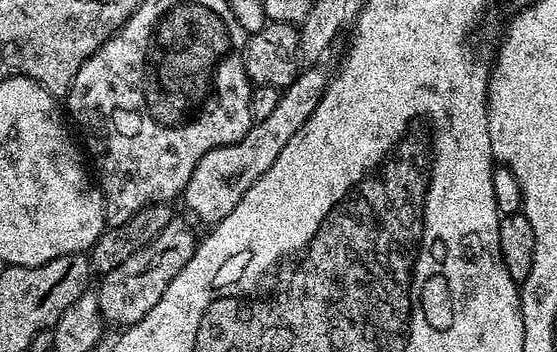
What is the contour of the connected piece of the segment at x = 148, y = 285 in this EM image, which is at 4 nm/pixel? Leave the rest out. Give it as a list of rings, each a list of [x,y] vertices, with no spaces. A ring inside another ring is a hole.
[[[178,218],[171,219],[170,225],[163,230],[148,246],[141,248],[135,256],[128,258],[128,262],[120,262],[116,270],[105,273],[102,280],[96,284],[96,295],[100,302],[103,321],[107,325],[119,324],[119,329],[125,330],[140,322],[160,298],[164,298],[164,290],[184,270],[184,266],[192,258],[196,247],[194,232]]]

